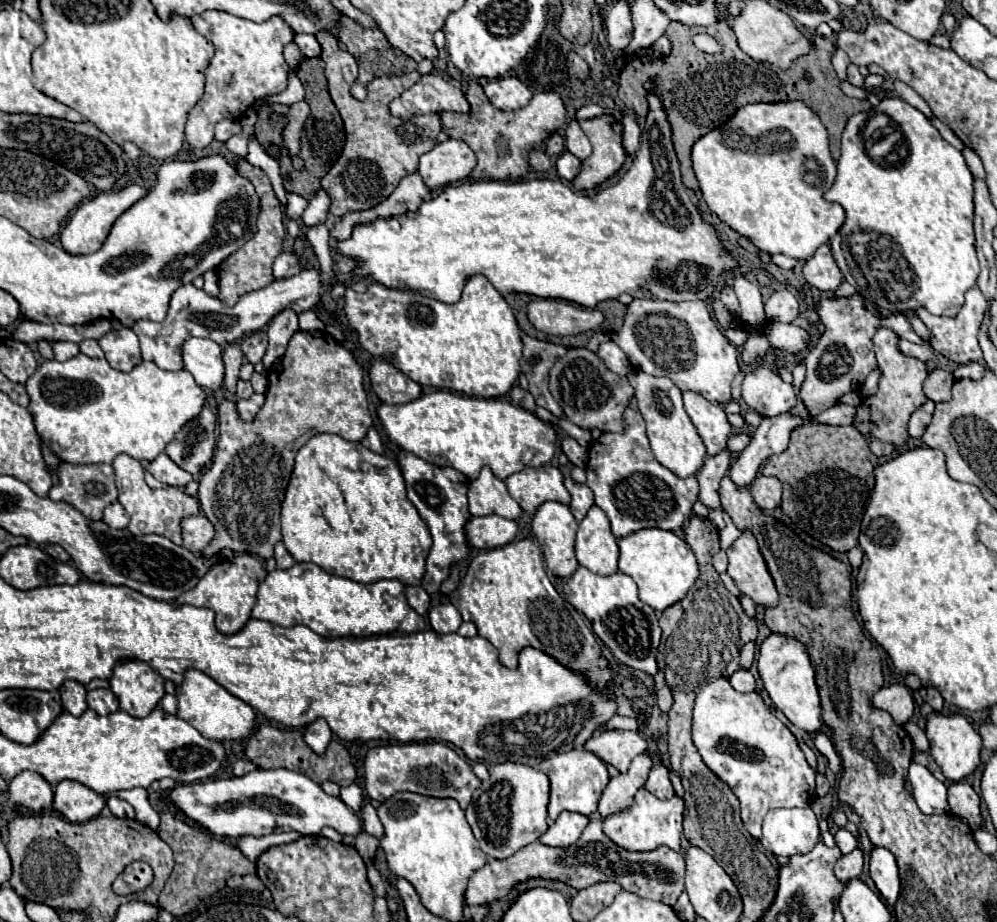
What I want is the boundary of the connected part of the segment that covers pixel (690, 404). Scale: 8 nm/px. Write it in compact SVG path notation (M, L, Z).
M685 391L683 393L683 403L689 419L693 421L699 437L703 439L707 453L717 455L725 449L725 443L731 433L731 425L727 421L725 411L721 409L719 403L711 403L699 393Z

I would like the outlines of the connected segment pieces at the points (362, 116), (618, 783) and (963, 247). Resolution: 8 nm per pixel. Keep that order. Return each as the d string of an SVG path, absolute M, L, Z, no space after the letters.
M317 31L315 37L323 49L321 59L325 61L329 93L335 107L341 113L347 133L343 153L337 159L337 163L329 169L329 173L321 179L321 189L325 189L331 199L329 213L333 217L343 217L351 211L365 211L379 205L393 193L393 189L405 175L417 171L419 157L431 151L437 143L437 135L441 131L441 117L437 113L411 119L399 119L391 115L389 103L419 81L421 75L417 71L373 79L367 87L367 99L353 99L349 93L351 83L357 79L357 65L353 55L339 49L337 39L327 31Z
M645 751L641 755L637 755L631 765L629 771L625 775L619 775L615 779L611 779L601 795L599 801L599 813L603 817L607 817L609 813L617 813L625 807L629 807L633 803L633 797L637 793L637 789L641 789L647 781L647 773L651 769L653 761L651 761L651 753Z
M887 97L877 107L879 113L895 119L899 131L907 139L909 153L901 165L881 167L865 153L861 129L863 113L849 119L841 137L841 157L837 161L837 181L825 193L827 201L839 203L847 219L831 239L833 255L845 275L861 295L885 309L917 309L925 307L931 315L955 317L963 307L963 295L971 289L979 275L979 259L973 237L973 177L965 165L961 151L945 143L929 119L899 97Z

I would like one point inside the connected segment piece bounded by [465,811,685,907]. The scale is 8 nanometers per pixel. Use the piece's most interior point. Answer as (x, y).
(659, 875)

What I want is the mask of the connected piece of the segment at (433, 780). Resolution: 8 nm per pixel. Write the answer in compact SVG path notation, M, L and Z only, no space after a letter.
M397 743L373 747L365 755L365 789L371 799L385 801L397 791L413 791L427 797L457 799L461 809L467 809L471 793L481 785L473 775L469 761L447 743Z

